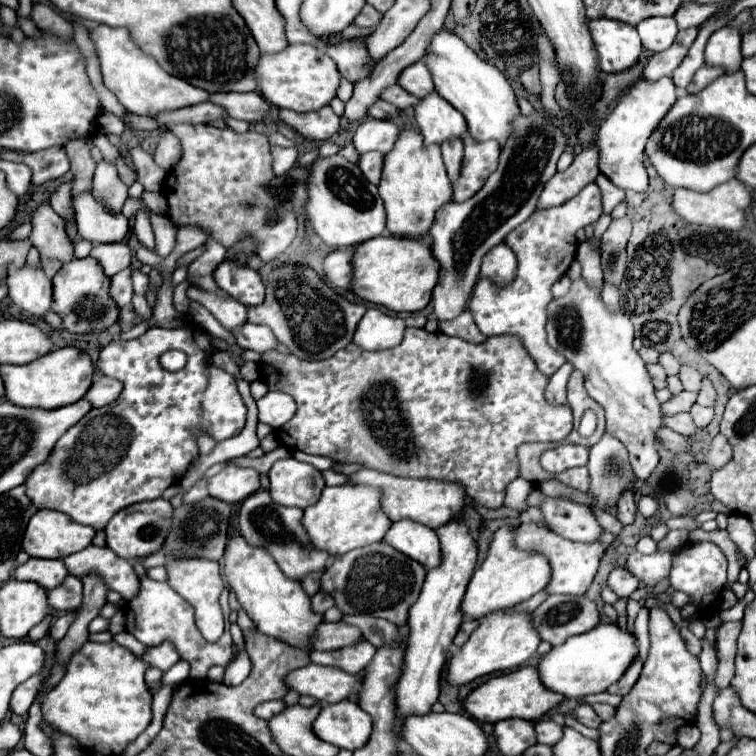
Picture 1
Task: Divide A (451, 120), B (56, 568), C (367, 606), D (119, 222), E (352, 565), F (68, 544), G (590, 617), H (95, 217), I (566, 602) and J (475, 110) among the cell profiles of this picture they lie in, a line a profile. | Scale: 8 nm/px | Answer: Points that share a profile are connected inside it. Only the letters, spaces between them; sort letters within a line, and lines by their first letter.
A
B
C E
D H
F
G I
J

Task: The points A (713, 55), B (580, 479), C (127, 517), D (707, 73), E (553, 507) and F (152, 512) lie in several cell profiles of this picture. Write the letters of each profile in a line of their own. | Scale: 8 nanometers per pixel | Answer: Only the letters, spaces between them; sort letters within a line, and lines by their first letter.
A
B
C F
D
E

